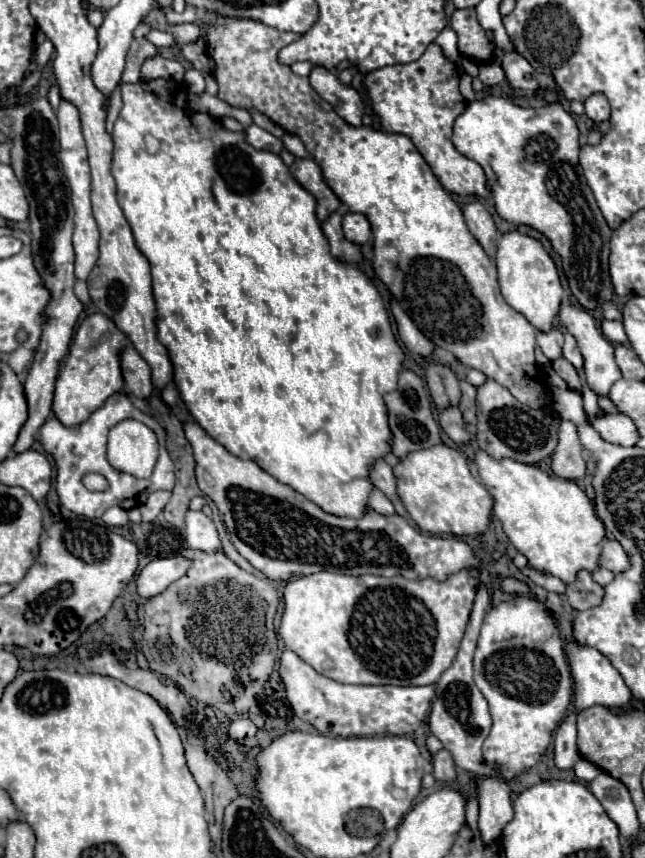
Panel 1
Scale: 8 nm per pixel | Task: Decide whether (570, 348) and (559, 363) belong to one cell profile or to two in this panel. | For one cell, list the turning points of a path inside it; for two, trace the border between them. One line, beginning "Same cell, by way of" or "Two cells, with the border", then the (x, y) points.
Two cells, with the border (563, 357), (574, 366), (579, 377), (583, 380)

